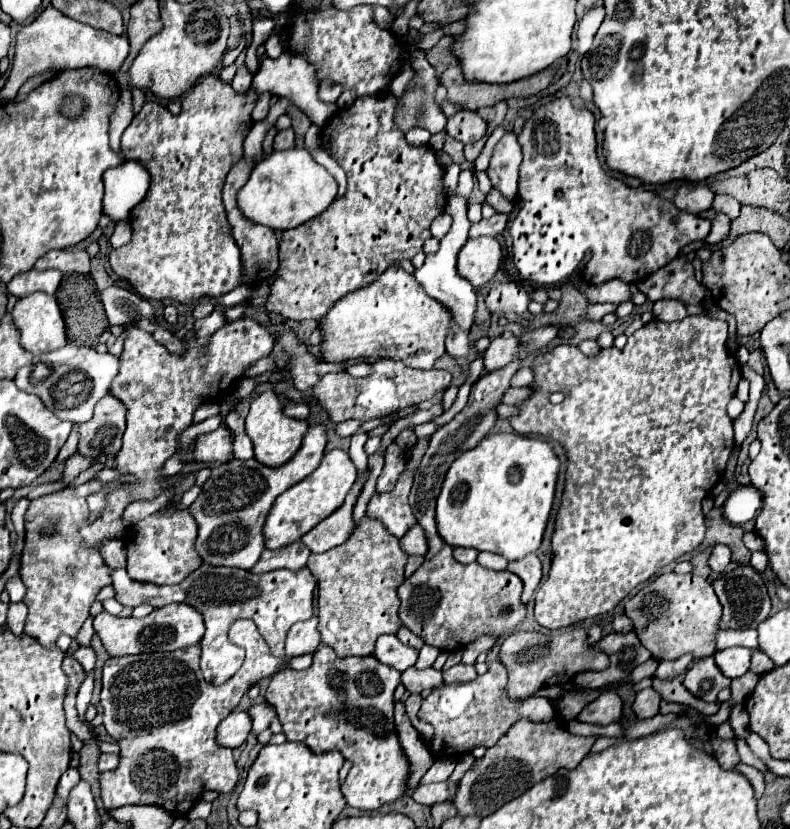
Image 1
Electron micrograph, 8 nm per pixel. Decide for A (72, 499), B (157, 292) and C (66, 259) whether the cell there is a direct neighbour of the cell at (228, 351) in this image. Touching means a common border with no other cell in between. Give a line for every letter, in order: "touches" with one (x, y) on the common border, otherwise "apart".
A: touches (105, 501)
B: apart
C: apart

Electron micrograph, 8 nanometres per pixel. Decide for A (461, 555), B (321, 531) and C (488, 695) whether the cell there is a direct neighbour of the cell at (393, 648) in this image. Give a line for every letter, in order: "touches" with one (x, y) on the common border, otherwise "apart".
A: apart
B: apart
C: apart

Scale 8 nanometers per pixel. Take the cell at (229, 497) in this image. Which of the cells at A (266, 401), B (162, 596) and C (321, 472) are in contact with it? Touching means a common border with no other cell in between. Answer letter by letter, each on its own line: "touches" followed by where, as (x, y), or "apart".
A: touches (288, 459)
B: touches (226, 565)
C: touches (281, 493)

